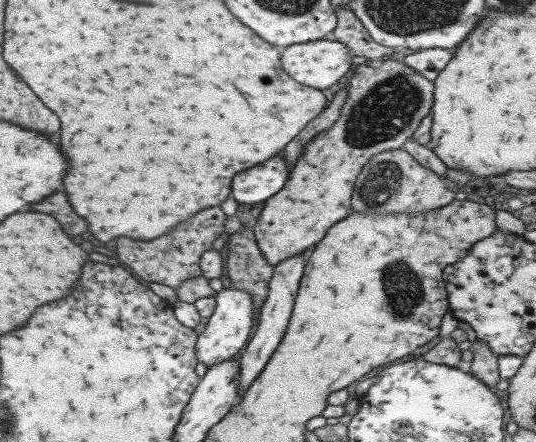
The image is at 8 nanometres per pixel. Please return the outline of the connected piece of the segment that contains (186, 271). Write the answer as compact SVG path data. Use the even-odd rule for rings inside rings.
M211 207L193 217L193 221L183 223L175 231L171 231L165 237L159 237L155 241L133 241L127 237L119 237L117 243L117 255L125 265L131 267L131 271L151 283L162 283L174 289L181 287L185 281L203 276L201 270L201 257L203 253L213 249L213 243L227 233L225 223L227 215L221 207Z

